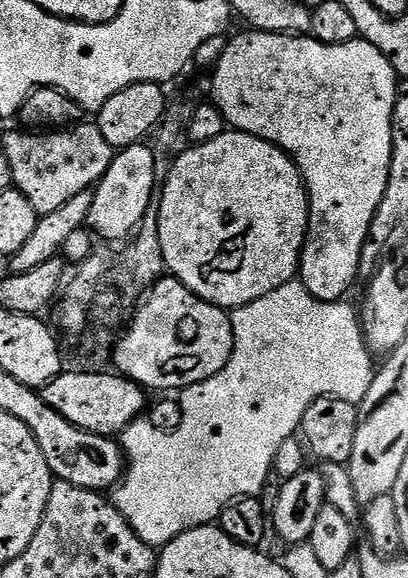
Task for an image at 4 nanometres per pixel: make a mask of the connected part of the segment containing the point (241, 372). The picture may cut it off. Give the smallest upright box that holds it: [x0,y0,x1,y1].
[110,280,374,548]

